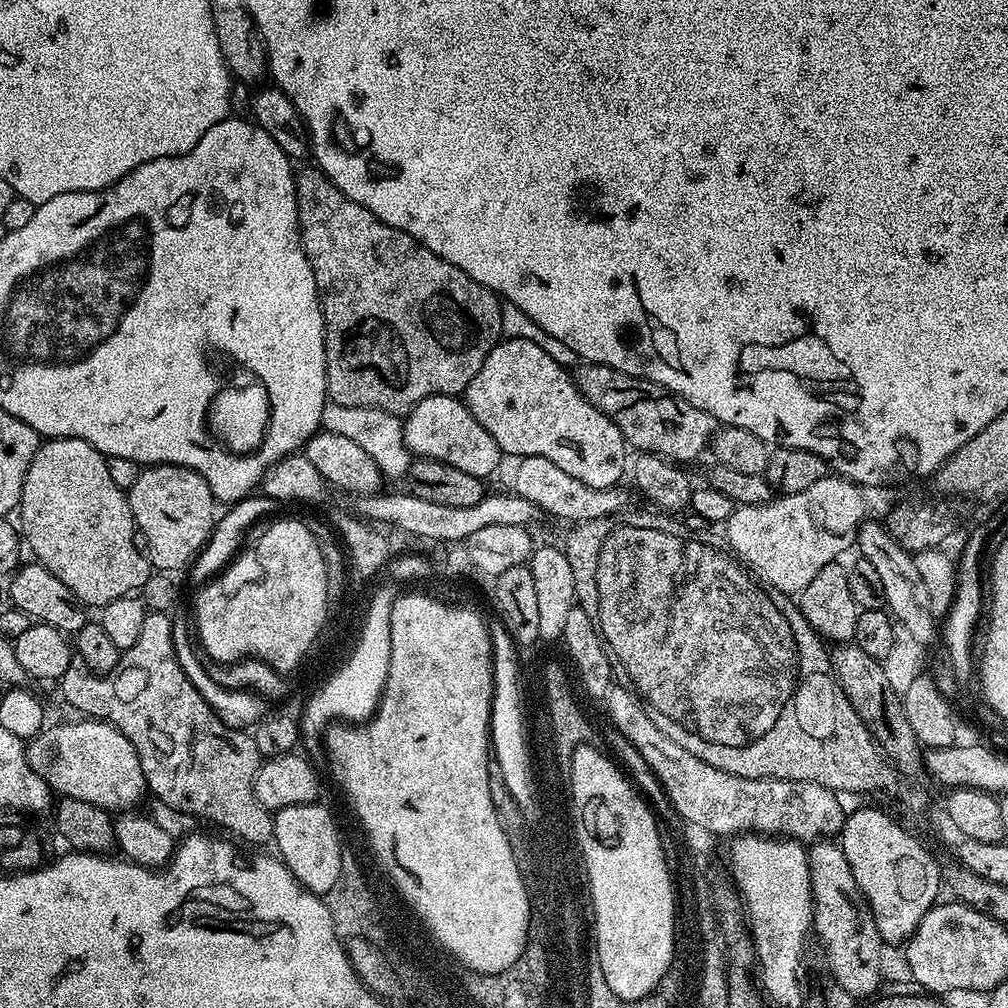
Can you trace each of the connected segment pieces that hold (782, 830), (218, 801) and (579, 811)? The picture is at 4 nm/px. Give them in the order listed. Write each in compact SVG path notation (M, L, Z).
M635 691L607 693L608 716L611 727L616 728L629 739L642 754L642 758L650 766L650 770L660 780L665 794L671 800L675 808L675 815L681 820L689 820L690 825L697 829L707 831L713 829L717 834L739 834L741 832L758 832L761 834L775 834L780 838L798 840L801 842L815 842L821 838L832 838L843 828L846 819L846 808L840 805L841 797L831 792L826 786L818 786L818 782L802 782L801 780L755 780L754 778L742 778L730 774L726 770L718 770L718 766L710 766L702 762L690 750L682 750L674 738L662 734L658 726L648 716L648 709L638 699Z
M164 610L149 611L142 622L142 634L138 634L138 642L121 651L118 666L114 666L112 672L92 678L80 700L88 710L89 717L107 720L122 734L126 734L126 738L130 738L142 766L147 791L155 799L174 810L187 812L193 818L209 820L225 828L220 829L225 833L233 832L228 834L237 841L245 840L240 841L245 845L264 846L264 843L272 840L273 813L264 808L254 794L254 778L262 763L260 751L256 748L255 739L247 731L231 728L219 720L219 715L187 677L176 657L175 635L168 614Z
M588 748L580 749L574 758L574 818L580 819L581 839L584 856L588 856L584 865L590 872L590 890L596 892L596 913L598 914L598 940L596 941L598 962L602 966L602 978L606 978L606 986L618 994L618 998L636 1000L643 993L647 993L652 984L660 978L668 964L669 952L672 952L672 896L668 896L668 876L665 876L664 862L666 849L660 841L660 828L657 817L650 807L649 801L634 787L631 779L622 771L617 761L608 764L608 760L600 760L600 752L588 752Z

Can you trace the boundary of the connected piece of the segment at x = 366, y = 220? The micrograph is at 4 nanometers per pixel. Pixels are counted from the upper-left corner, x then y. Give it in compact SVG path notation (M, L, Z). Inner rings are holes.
M309 166L305 172L297 171L296 177L296 201L298 202L298 218L300 219L300 243L304 245L304 252L308 256L308 261L312 267L314 274L314 282L316 283L316 293L320 295L320 309L324 311L324 353L326 354L326 386L328 387L328 398L331 403L341 404L342 406L358 406L359 408L381 408L387 412L397 414L407 414L411 412L413 406L418 402L422 402L422 398L427 396L455 396L459 397L470 386L470 382L474 378L474 374L478 374L478 370L482 370L482 362L486 362L486 354L490 354L490 350L494 350L494 346L499 344L502 339L502 303L501 297L491 292L488 288L483 288L478 282L474 282L468 277L461 268L454 266L450 262L446 262L438 254L434 254L426 247L420 244L410 234L406 234L402 230L398 230L394 226L390 226L386 222L382 222L374 214L370 214L370 210L366 210L366 206L358 206L358 202L354 202L350 198L346 198L346 194L342 194L342 190L338 190L338 186L334 186L334 182L330 182L330 178L326 178L324 173L315 166Z

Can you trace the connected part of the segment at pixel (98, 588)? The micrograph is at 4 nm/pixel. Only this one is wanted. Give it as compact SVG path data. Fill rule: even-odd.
M57 436L41 443L22 482L19 516L18 528L27 551L29 548L36 555L33 557L50 570L54 578L66 582L89 609L99 610L118 598L139 593L149 578L148 557L138 543L136 519L132 516L127 495L111 480L104 453L90 446L90 442Z

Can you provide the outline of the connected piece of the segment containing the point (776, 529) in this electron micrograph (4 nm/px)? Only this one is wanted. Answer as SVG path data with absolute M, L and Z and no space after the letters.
M829 474L798 494L789 496L780 494L768 503L758 506L741 504L733 507L722 531L728 535L726 537L728 547L768 588L776 588L785 594L799 594L806 590L806 586L810 586L814 574L818 574L822 566L837 563L841 559L840 555L848 547L851 549L855 545L857 528L866 519L863 494L865 495L861 485L854 484L843 476Z

